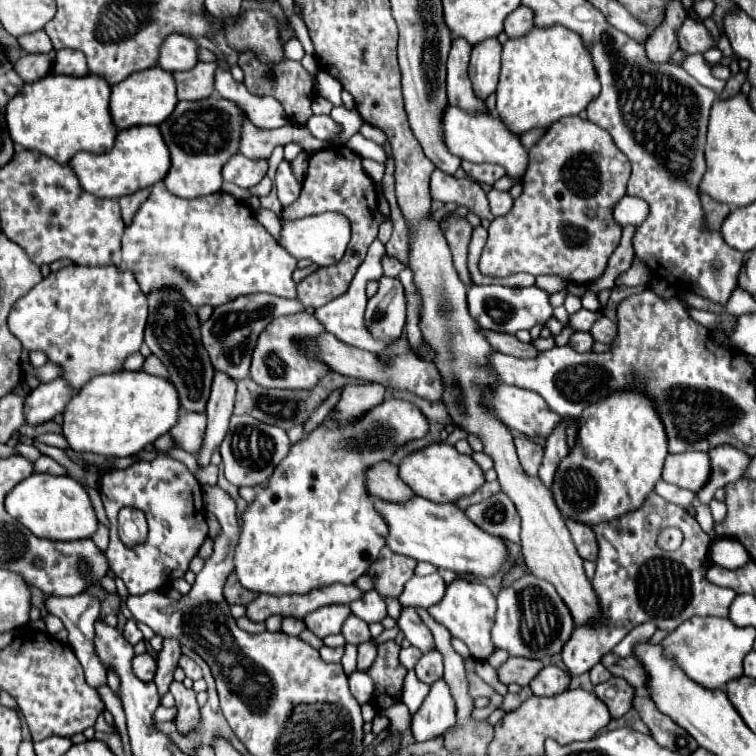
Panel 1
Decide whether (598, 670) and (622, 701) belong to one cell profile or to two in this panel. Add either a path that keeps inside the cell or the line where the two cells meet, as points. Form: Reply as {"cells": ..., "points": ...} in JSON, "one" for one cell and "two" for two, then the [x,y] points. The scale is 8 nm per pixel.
{"cells":"two","points":[[594,687],[596,687],[598,684],[603,684],[604,682],[607,682],[608,680],[610,680],[610,678],[613,677]]}

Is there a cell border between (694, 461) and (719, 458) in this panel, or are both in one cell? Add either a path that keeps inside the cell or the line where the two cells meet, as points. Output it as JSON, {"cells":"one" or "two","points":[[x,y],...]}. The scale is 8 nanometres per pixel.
{"cells":"two","points":[[697,494],[704,487],[704,484],[706,484],[707,477],[710,475],[711,472],[710,457],[708,456],[707,451]]}

